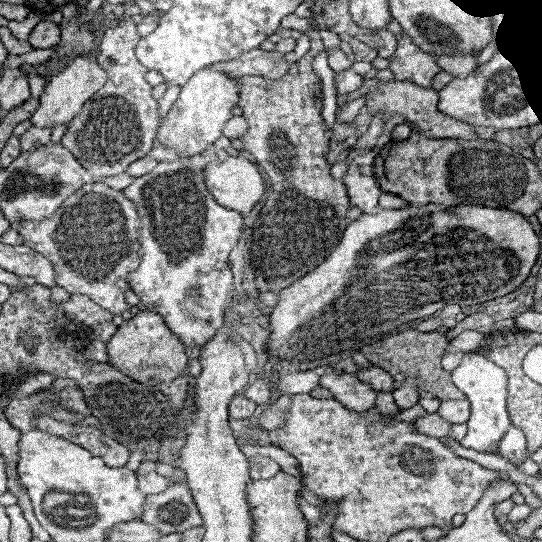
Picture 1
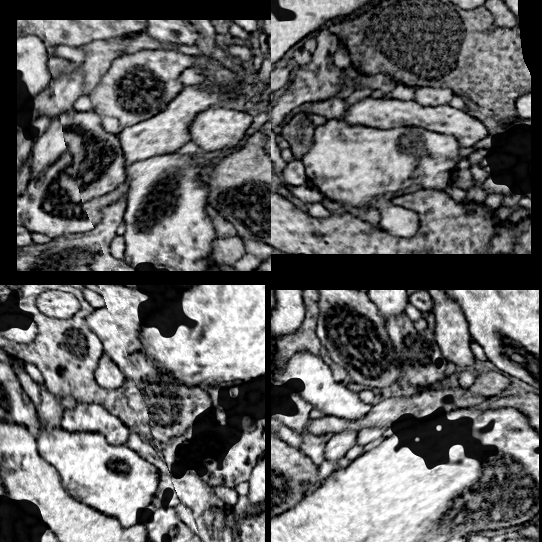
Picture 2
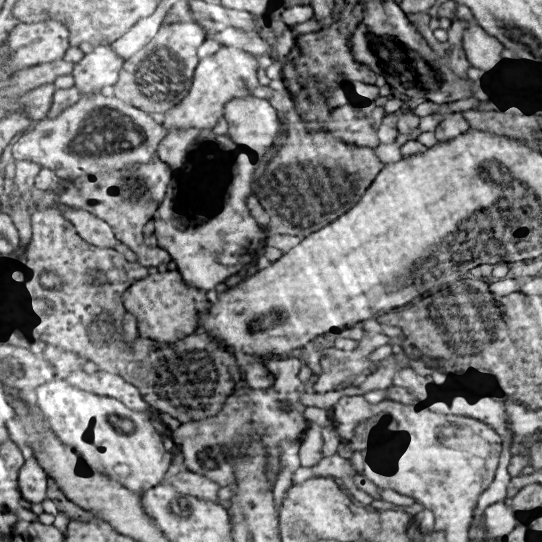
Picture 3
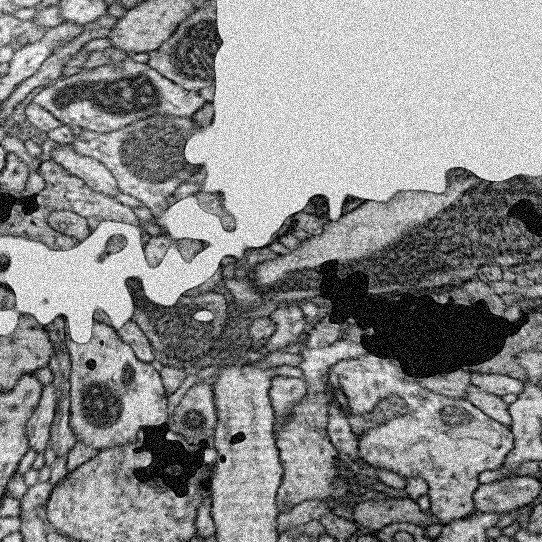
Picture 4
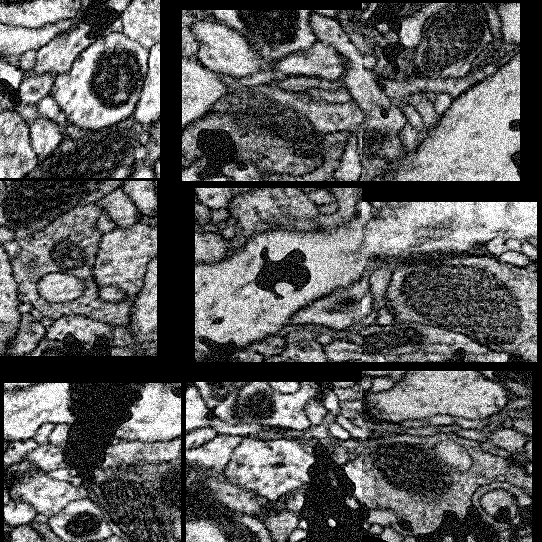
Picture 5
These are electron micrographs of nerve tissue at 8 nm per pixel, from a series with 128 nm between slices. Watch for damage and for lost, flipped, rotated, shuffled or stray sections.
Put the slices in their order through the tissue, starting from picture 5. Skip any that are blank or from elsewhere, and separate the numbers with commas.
5, 2, 3, 4, 1

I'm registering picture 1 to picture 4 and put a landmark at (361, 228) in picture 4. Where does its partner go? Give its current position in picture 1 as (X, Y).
(309, 291)

